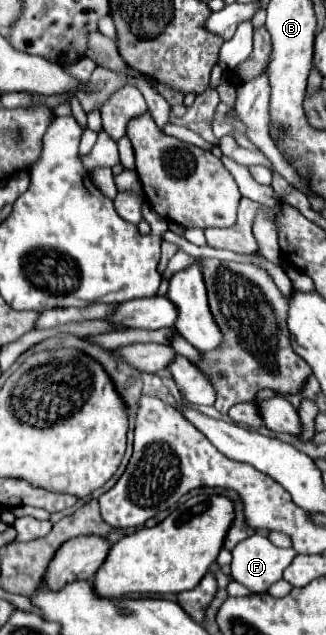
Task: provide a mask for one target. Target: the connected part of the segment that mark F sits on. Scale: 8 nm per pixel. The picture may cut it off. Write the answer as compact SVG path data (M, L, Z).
M253 534L233 550L231 576L253 594L265 594L283 578L283 570L295 558L293 548L277 548L267 536Z

